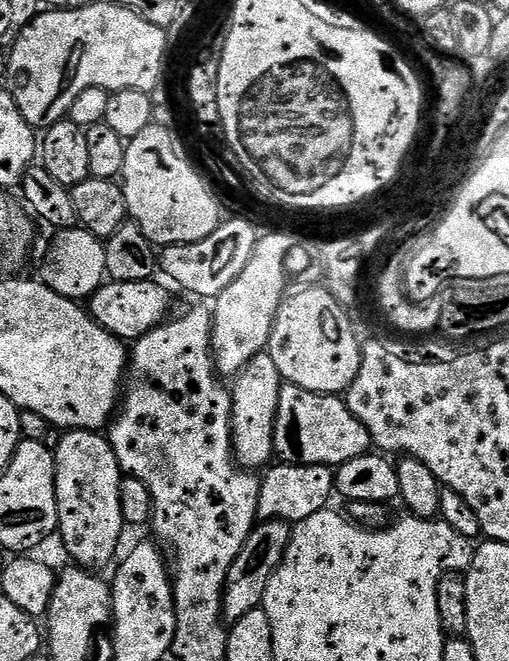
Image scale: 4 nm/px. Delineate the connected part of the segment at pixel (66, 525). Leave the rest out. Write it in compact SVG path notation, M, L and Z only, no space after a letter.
M68 430L61 436L64 437L54 444L58 537L79 567L100 570L103 564L117 559L116 551L126 531L120 497L120 463L107 435L99 431Z

